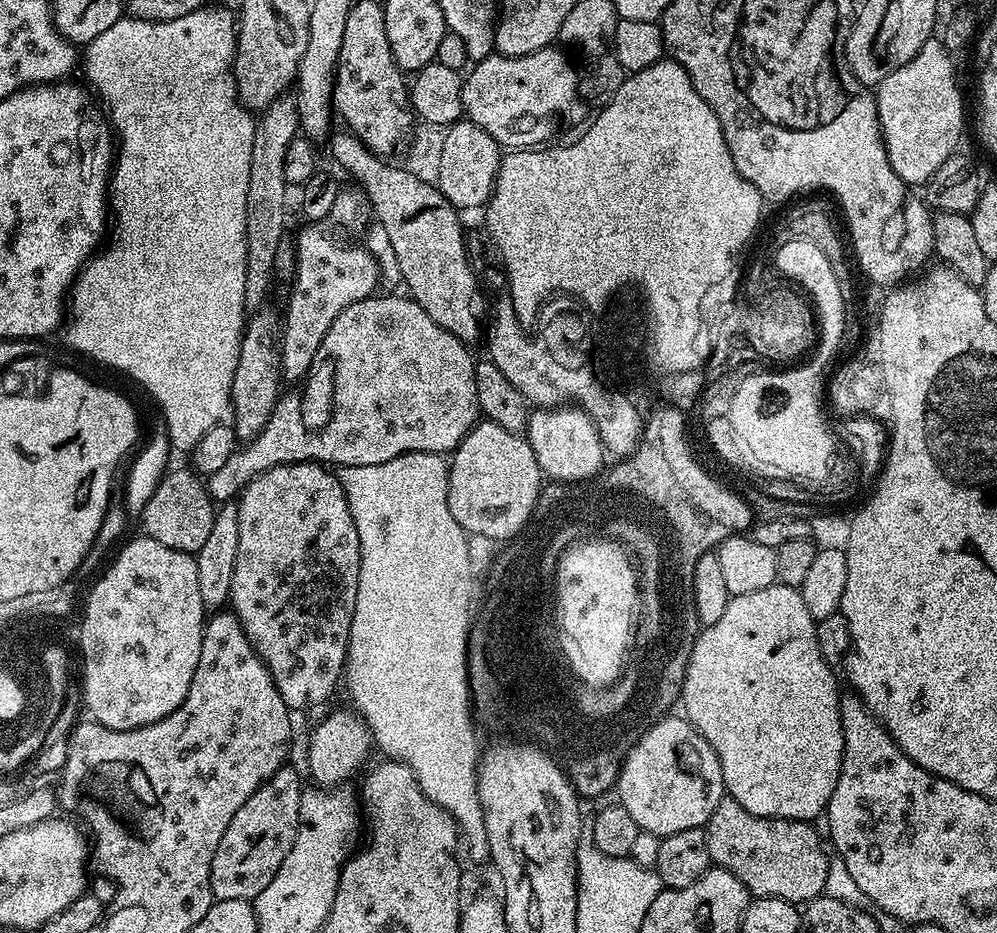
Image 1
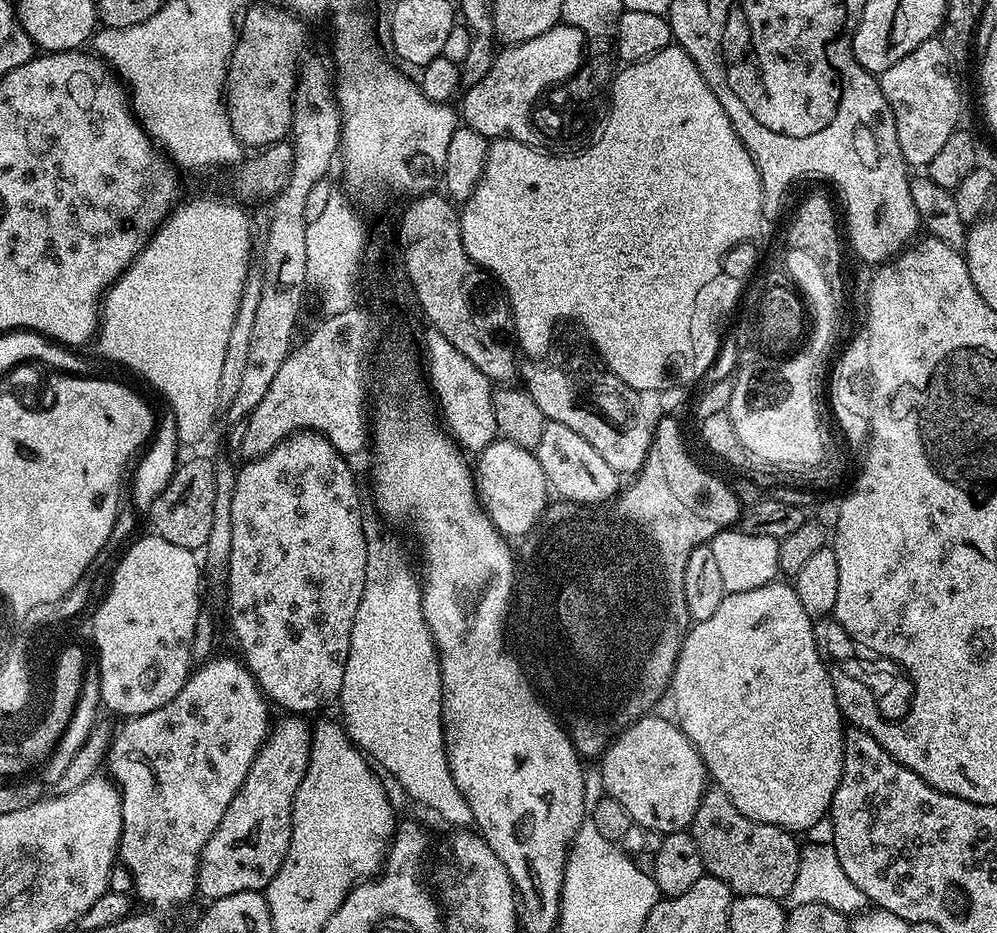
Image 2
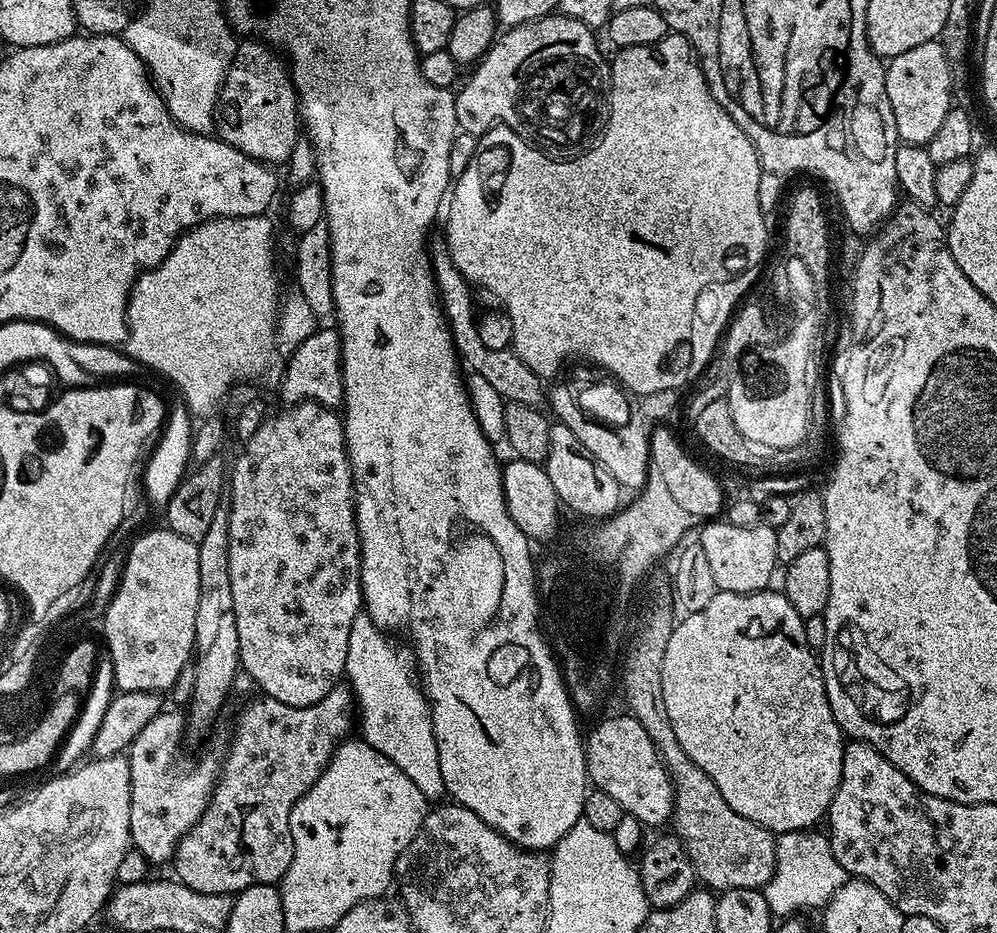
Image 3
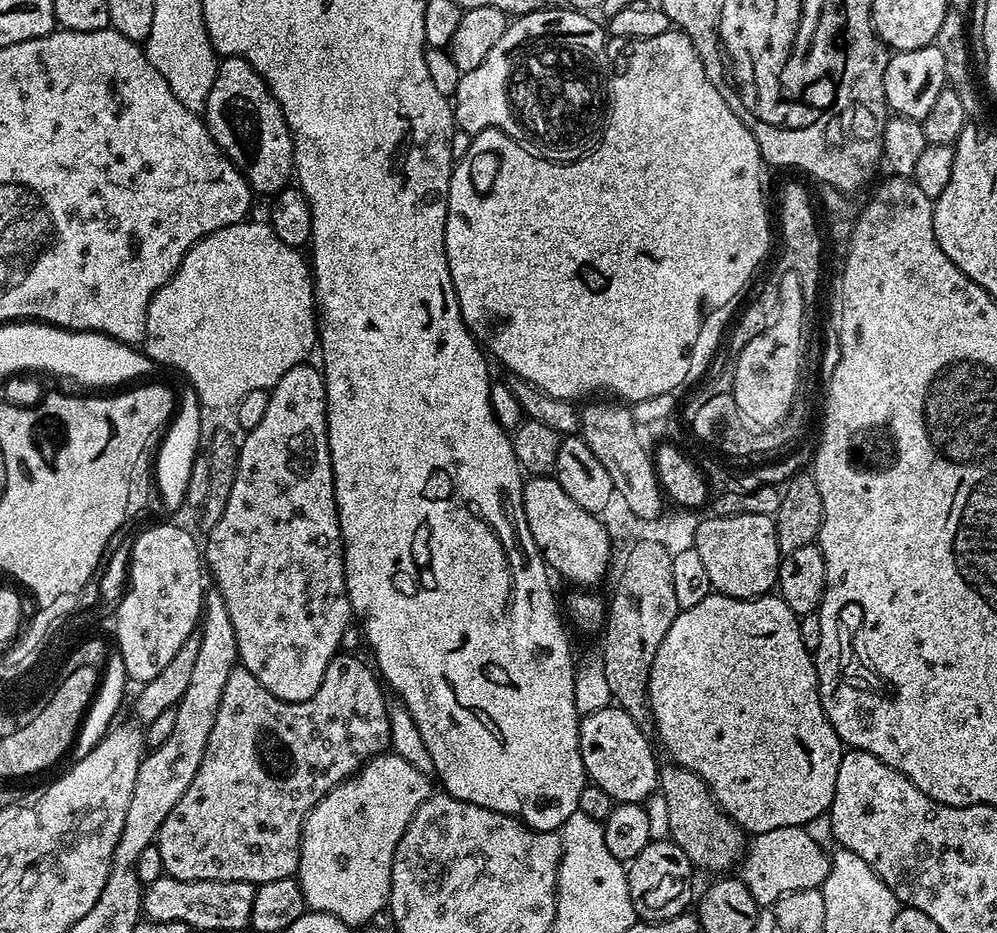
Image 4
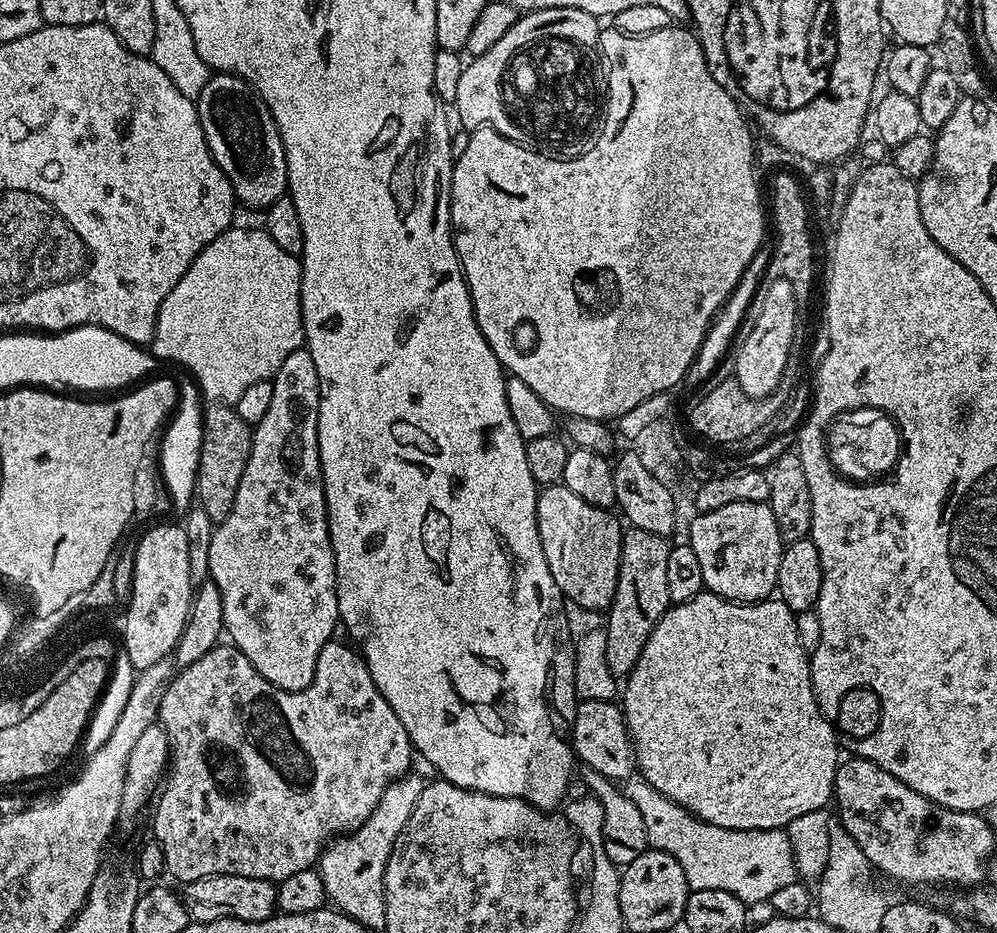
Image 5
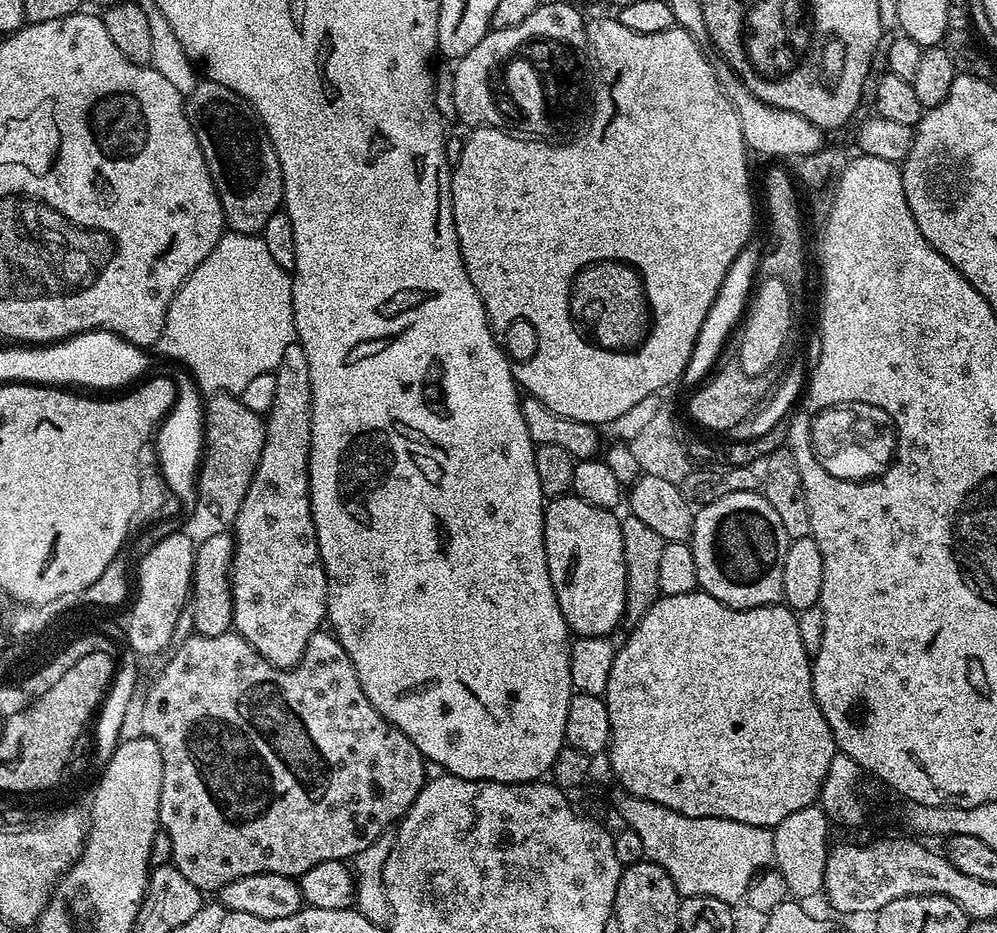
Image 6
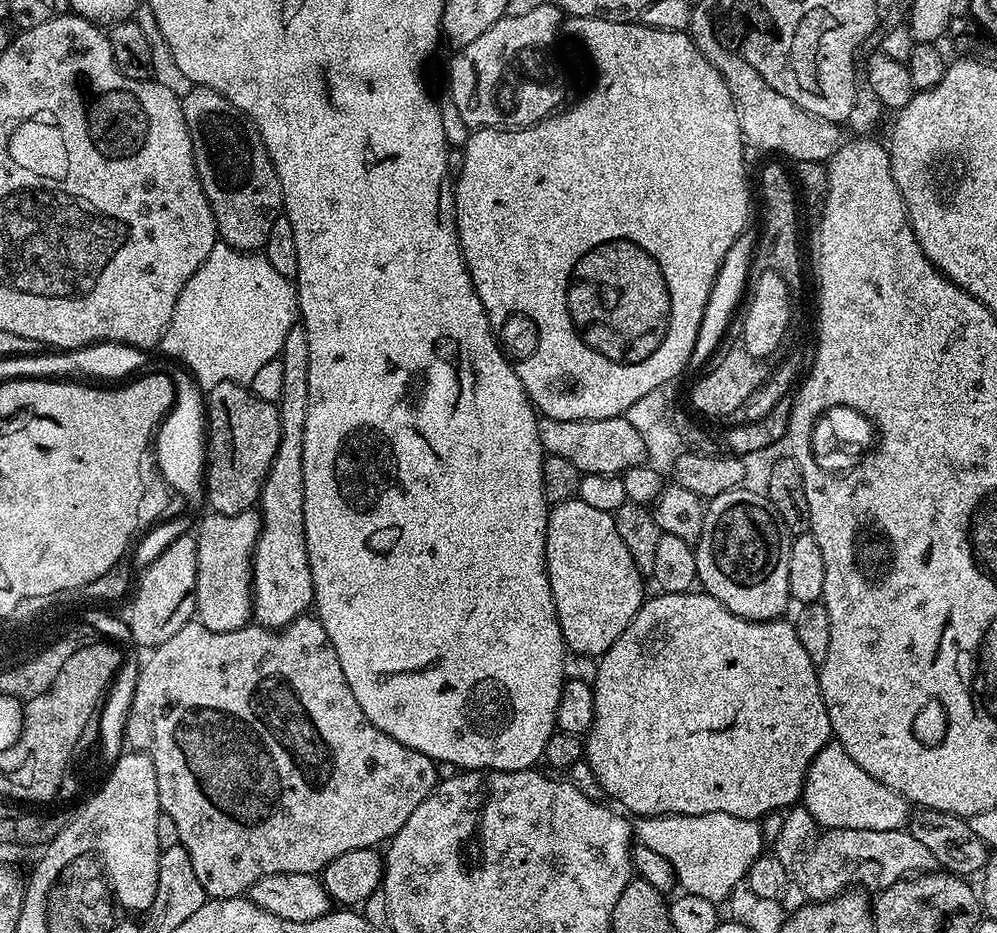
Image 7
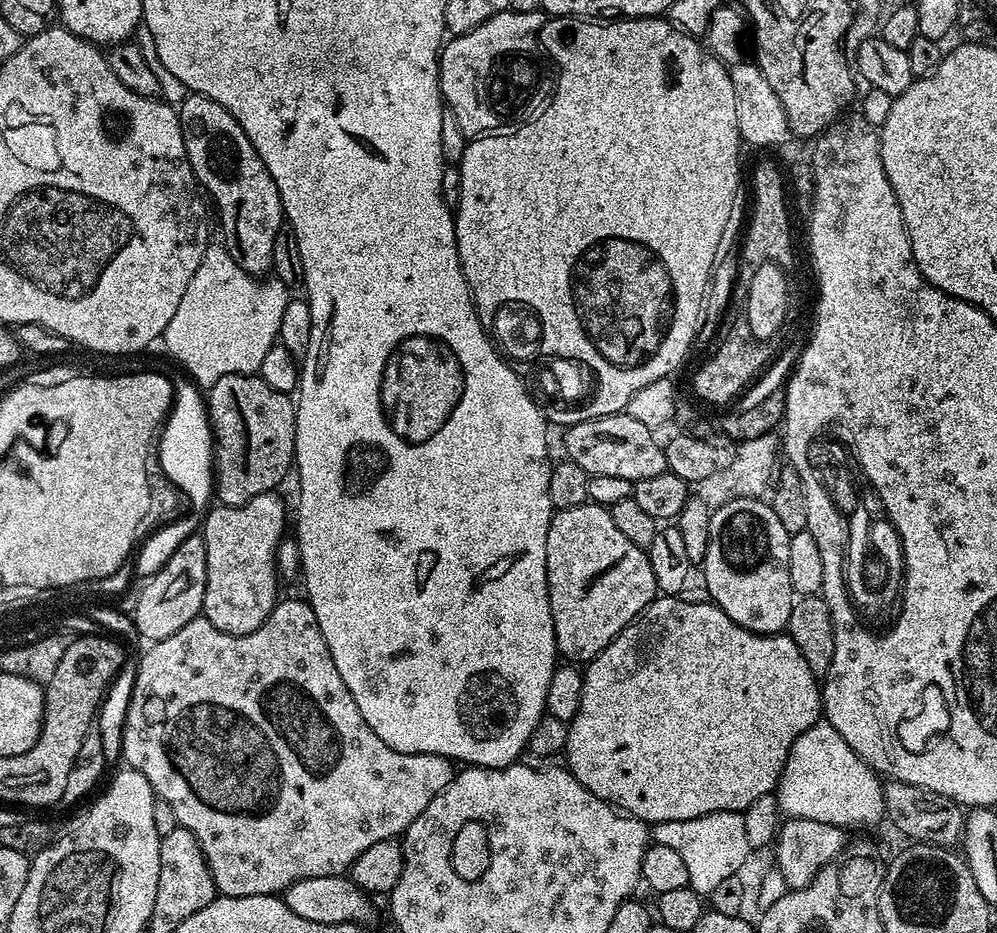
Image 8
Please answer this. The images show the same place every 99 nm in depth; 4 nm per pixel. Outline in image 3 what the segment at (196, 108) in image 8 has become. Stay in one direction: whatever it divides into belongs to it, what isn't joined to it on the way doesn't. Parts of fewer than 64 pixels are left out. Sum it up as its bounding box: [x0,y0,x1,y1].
[214,38,298,166]

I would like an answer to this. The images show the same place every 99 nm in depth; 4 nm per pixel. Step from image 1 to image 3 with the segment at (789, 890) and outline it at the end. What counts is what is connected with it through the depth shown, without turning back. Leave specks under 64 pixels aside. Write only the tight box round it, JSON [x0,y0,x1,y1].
[622,588,777,894]

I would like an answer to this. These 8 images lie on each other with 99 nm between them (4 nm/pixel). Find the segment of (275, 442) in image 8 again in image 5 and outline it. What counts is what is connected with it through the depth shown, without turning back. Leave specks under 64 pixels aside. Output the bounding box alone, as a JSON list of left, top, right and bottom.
[195,402,252,521]

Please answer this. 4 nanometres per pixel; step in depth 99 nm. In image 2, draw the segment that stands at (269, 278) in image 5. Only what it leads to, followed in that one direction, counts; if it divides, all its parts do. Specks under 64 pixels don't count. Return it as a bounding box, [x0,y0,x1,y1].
[98,196,252,445]

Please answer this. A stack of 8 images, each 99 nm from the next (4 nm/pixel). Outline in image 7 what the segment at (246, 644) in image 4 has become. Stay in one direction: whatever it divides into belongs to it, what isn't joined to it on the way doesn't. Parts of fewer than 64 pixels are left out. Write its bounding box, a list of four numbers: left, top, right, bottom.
[252,326,314,630]

